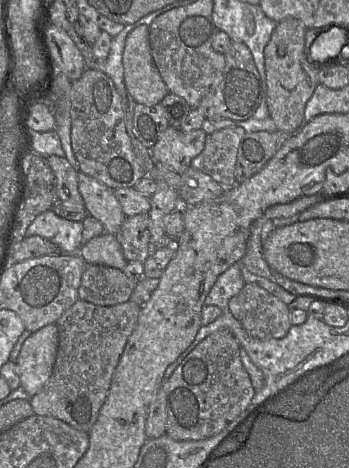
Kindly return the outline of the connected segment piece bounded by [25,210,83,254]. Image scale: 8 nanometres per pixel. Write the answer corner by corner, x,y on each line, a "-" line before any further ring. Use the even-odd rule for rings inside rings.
52,210
39,214
26,229
25,236
38,235
56,244
61,253
78,254
83,224
56,215

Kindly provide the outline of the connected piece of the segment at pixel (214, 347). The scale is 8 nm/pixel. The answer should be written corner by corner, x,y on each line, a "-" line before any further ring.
228,329
203,339
178,365
162,388
166,395
166,435
178,441
198,441
220,433
249,405
255,390
240,359
240,344

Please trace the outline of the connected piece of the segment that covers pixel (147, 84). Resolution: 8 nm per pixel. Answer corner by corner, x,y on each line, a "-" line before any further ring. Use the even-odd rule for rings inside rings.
140,25
128,34
122,64
126,90
137,104
159,104
169,93
151,54
149,26

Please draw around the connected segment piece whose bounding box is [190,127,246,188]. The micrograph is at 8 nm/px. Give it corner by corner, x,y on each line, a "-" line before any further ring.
241,127
208,134
203,151
192,159
190,167
209,175
224,188
233,188
238,148
245,134

